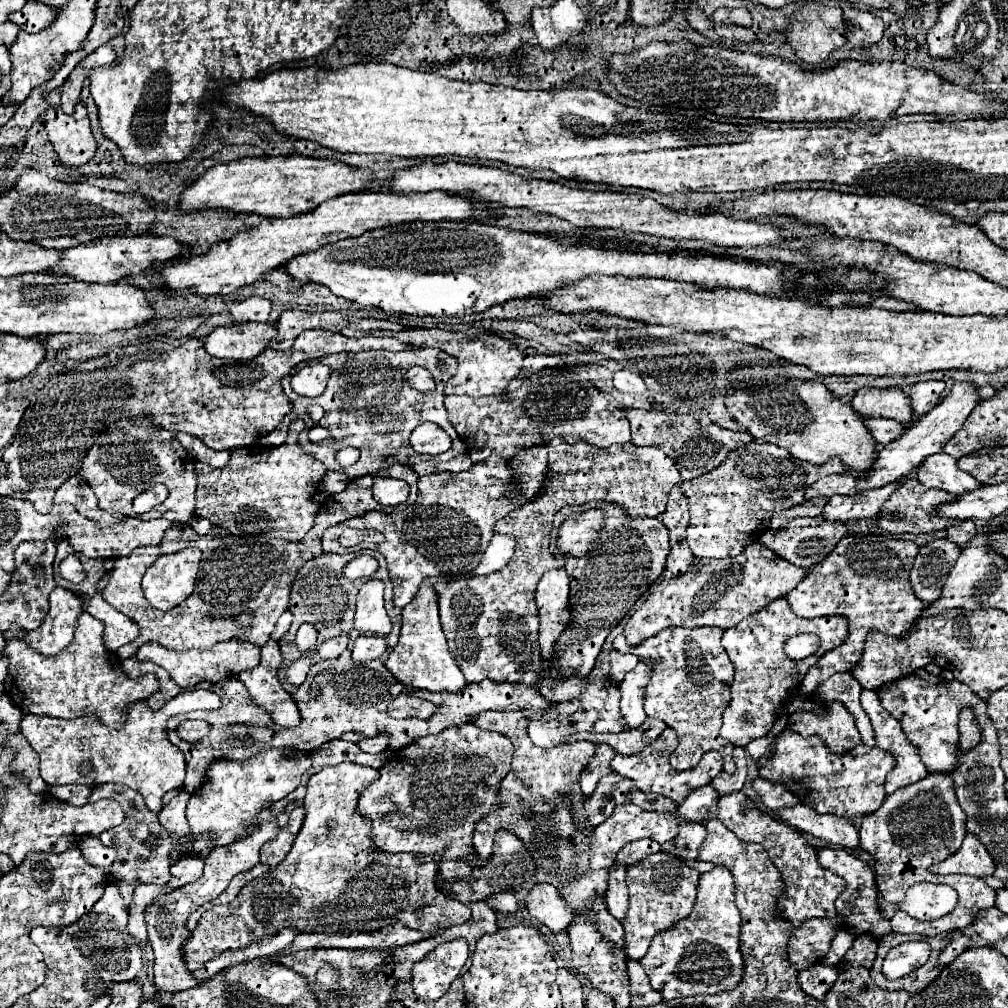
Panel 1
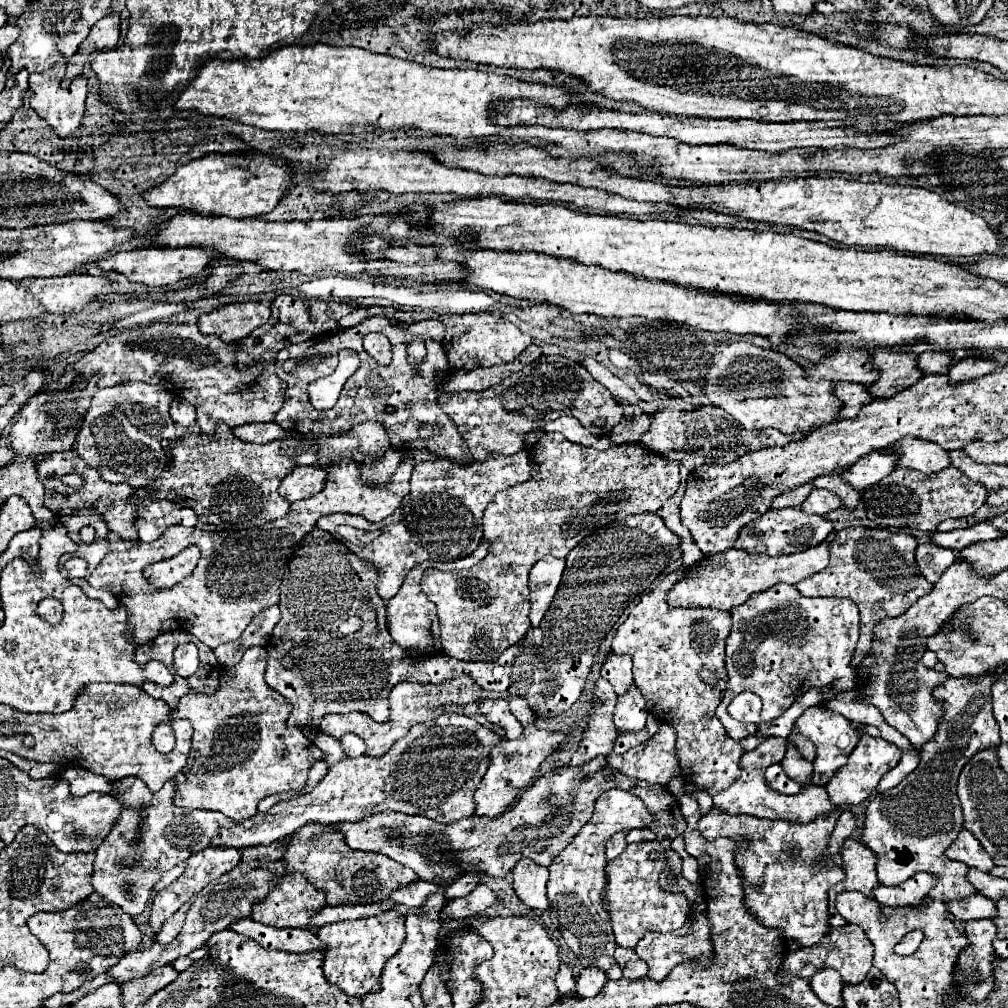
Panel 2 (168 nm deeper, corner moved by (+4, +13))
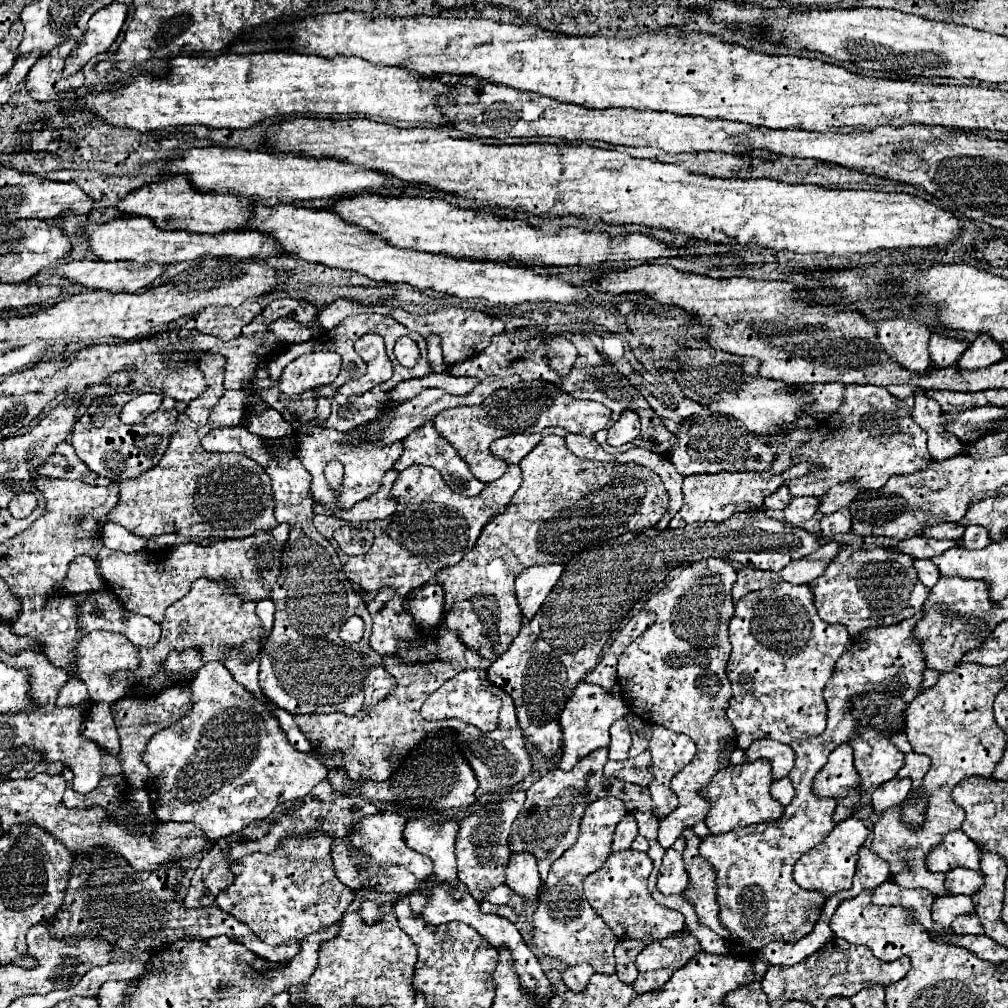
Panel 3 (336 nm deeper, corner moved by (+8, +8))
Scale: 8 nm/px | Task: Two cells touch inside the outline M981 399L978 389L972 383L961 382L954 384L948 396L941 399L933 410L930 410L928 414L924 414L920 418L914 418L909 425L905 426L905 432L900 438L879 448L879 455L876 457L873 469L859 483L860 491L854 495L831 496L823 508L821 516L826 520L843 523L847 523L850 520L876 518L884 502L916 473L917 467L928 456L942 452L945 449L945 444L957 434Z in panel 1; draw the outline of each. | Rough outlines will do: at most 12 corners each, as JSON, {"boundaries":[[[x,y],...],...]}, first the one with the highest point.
{"boundaries":[[[954,384],[933,410],[879,448],[859,489],[878,488],[942,452],[981,399]],[[913,474],[890,484],[834,495],[823,518],[847,523],[876,518]]]}

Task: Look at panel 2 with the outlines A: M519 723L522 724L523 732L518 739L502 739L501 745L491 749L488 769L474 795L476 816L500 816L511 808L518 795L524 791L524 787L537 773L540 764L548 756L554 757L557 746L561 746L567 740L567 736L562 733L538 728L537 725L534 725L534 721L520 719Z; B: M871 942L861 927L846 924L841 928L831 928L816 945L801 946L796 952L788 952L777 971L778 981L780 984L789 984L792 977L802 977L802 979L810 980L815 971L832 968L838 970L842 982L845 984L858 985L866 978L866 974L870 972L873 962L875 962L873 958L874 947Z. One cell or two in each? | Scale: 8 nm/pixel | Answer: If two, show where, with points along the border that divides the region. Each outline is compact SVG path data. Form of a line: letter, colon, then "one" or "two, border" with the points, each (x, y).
A: one
B: one

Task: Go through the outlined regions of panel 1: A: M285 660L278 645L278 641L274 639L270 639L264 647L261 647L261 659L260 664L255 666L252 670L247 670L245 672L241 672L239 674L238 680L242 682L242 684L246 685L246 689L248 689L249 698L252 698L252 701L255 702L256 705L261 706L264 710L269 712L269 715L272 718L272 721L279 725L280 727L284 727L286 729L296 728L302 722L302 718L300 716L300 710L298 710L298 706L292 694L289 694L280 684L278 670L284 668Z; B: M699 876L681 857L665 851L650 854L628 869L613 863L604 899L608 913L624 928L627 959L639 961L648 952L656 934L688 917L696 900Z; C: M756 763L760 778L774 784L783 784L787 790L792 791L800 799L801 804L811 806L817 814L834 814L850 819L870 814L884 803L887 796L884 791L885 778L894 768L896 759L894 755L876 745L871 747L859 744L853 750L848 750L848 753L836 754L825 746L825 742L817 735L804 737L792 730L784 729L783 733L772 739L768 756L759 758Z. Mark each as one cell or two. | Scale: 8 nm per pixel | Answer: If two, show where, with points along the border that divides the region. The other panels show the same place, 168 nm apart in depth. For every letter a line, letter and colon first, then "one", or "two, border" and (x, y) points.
A: one
B: two, border (627, 869), (624, 880), (628, 893), (628, 904), (622, 923)
C: one

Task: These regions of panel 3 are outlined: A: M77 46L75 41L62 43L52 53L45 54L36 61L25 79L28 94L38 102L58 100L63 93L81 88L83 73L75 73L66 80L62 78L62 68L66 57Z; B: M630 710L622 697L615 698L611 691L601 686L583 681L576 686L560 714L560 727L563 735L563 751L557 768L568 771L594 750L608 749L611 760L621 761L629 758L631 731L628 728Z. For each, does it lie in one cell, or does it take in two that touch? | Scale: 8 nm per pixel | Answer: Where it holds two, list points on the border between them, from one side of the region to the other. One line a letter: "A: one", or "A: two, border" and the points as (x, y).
A: one
B: two, border (629, 713), (627, 712), (618, 717), (609, 727), (610, 742), (608, 748)

